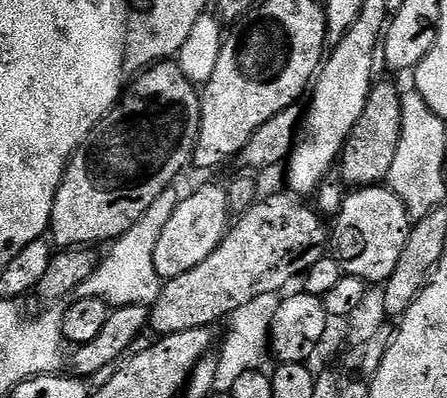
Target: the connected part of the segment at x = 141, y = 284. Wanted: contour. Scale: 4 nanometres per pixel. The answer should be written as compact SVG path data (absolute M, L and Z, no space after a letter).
M172 188L161 192L161 196L157 196L157 200L153 200L153 205L143 213L141 220L137 220L137 224L133 224L129 232L125 232L110 243L107 258L105 254L93 276L89 276L89 280L85 280L85 284L79 286L80 295L103 298L112 308L129 304L154 305L159 299L161 289L161 279L155 263L155 249L161 236L161 228L165 228L165 223L169 216L173 216L179 203L181 194L177 191L178 189Z

